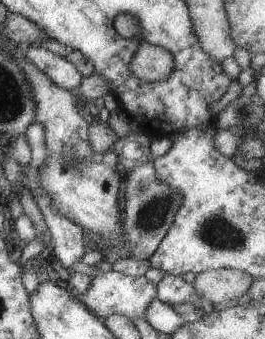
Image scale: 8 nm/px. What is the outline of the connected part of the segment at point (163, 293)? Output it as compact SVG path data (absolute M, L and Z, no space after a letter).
M165 273L156 285L156 296L161 299L161 302L171 306L191 301L193 304L199 305L200 309L205 309L207 313L214 310L214 305L201 299L195 292L193 285L183 280L181 275L175 276Z

